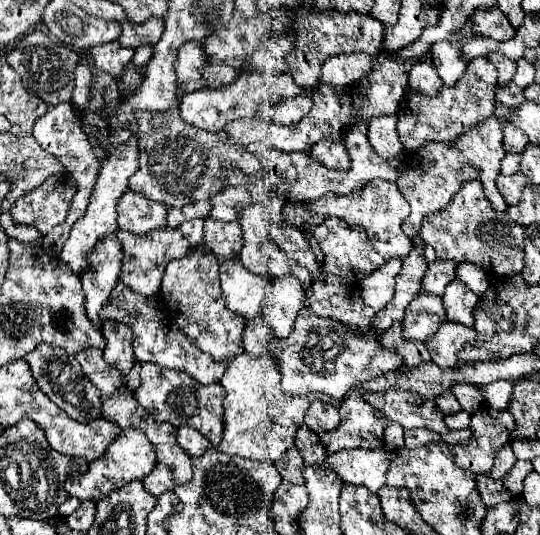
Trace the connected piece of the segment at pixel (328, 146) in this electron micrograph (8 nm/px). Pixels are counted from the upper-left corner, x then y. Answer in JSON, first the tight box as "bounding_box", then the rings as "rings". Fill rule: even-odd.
{"bounding_box":[310,134,350,170],"rings":[[[342,134],[336,138],[324,138],[318,144],[314,144],[310,158],[330,170],[348,170],[348,166],[350,166],[348,150],[344,150]]]}

